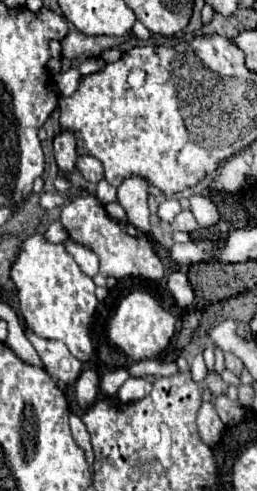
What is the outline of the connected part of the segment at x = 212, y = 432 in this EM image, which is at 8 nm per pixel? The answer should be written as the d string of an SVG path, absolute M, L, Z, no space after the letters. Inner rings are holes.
M204 402L198 412L198 432L202 442L208 446L214 446L220 440L222 430L224 430L224 424L220 422L212 402Z

